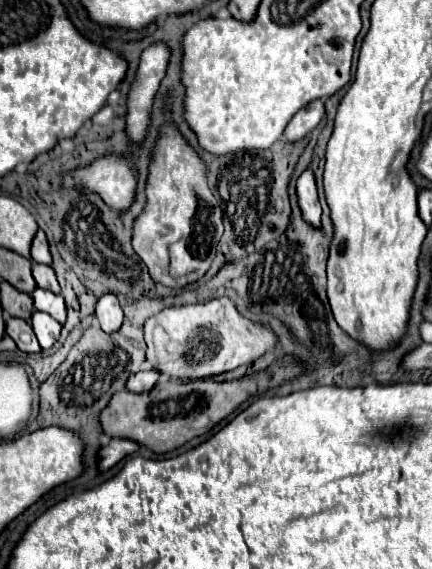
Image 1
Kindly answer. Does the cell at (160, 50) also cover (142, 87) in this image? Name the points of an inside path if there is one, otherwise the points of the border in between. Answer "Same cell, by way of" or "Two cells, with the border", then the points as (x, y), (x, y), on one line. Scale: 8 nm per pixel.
Same cell, by way of (149, 66)

